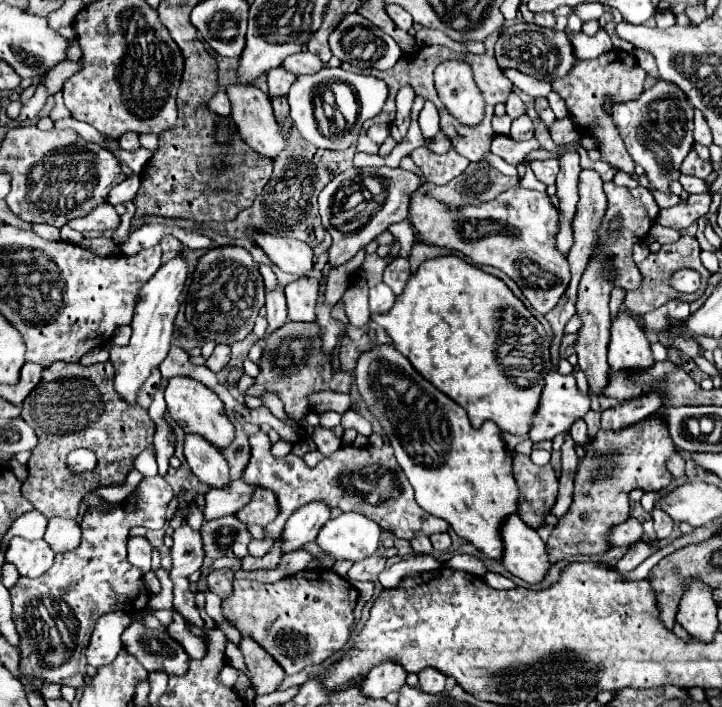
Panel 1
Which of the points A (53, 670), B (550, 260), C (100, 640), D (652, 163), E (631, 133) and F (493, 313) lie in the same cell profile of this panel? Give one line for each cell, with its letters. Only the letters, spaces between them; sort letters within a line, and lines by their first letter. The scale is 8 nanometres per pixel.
A
B
C
D E
F

